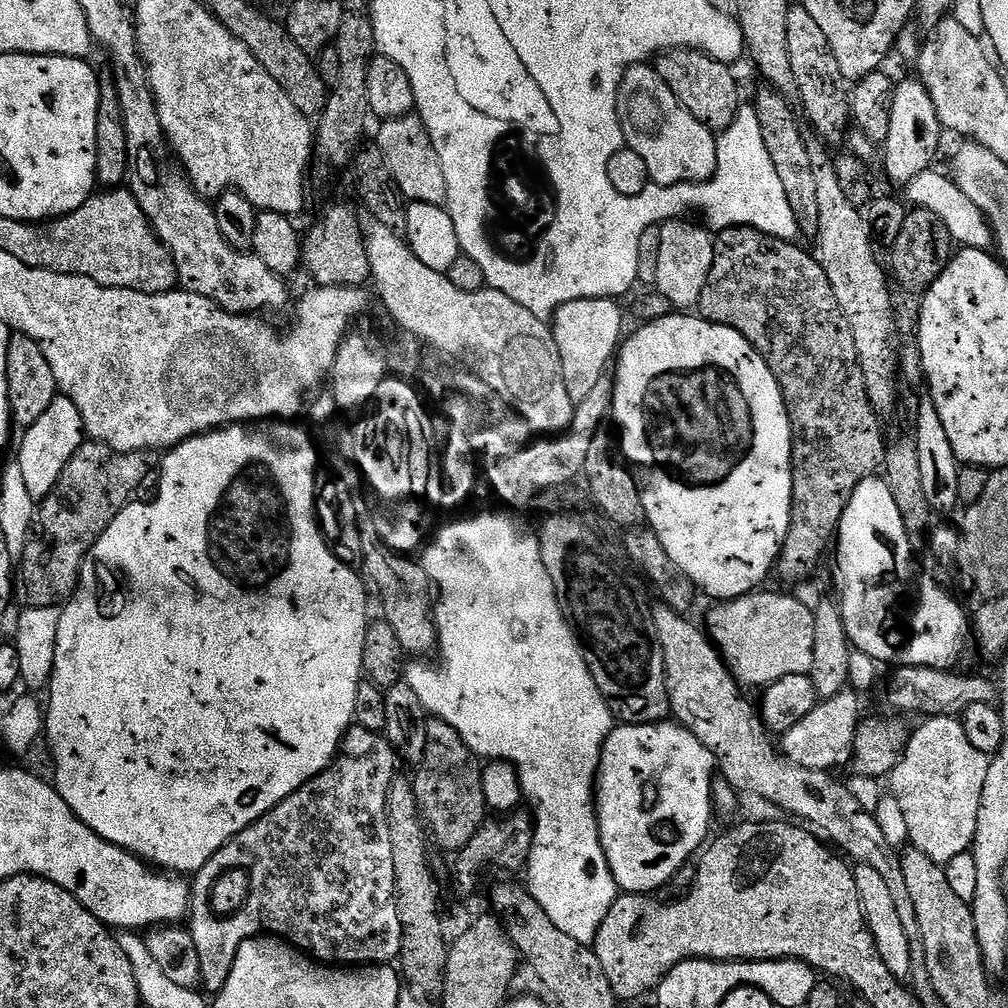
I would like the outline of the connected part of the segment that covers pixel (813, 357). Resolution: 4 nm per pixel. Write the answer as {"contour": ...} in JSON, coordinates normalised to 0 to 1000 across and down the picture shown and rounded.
{"contour":[[[722,226],[718,230],[711,230],[708,234],[708,258],[707,266],[703,268],[702,282],[696,288],[692,301],[692,310],[697,316],[706,321],[724,323],[752,347],[752,351],[764,363],[768,375],[778,392],[778,401],[782,404],[782,414],[786,417],[786,517],[784,526],[780,530],[780,538],[774,546],[772,557],[772,571],[785,577],[798,577],[802,571],[813,560],[813,554],[817,546],[822,545],[823,539],[830,531],[833,523],[833,515],[843,498],[843,490],[861,472],[868,472],[874,467],[877,450],[879,447],[879,436],[873,430],[873,417],[868,405],[866,405],[863,395],[859,391],[859,379],[855,375],[855,363],[851,359],[851,343],[847,343],[847,331],[843,331],[843,319],[835,312],[835,304],[831,304],[831,296],[827,296],[827,288],[823,284],[823,276],[815,268],[815,264],[810,258],[805,249],[797,250],[793,246],[793,241],[784,238],[773,238],[759,230],[753,230],[751,226]]]}

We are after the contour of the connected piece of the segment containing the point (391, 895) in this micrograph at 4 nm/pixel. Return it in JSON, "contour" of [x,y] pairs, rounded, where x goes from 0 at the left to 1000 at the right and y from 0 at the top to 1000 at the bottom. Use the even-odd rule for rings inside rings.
{"contour":[[[356,720],[346,722],[345,727],[341,729],[340,736],[337,737],[337,745],[333,747],[333,752],[326,762],[308,776],[304,776],[304,780],[300,780],[295,786],[288,788],[288,792],[276,796],[276,800],[272,800],[272,804],[268,804],[260,812],[253,813],[247,821],[237,825],[227,837],[220,839],[220,843],[216,843],[212,847],[212,851],[208,851],[208,855],[204,855],[204,859],[200,859],[198,865],[193,866],[191,873],[194,874],[189,874],[188,877],[188,904],[185,910],[185,921],[189,925],[193,941],[196,942],[197,957],[199,958],[198,975],[203,985],[217,986],[220,978],[224,978],[224,970],[228,970],[228,962],[232,958],[232,950],[236,946],[238,936],[247,933],[250,929],[269,927],[279,933],[285,933],[290,939],[298,941],[299,944],[309,948],[311,952],[326,958],[388,957],[390,954],[396,953],[399,919],[395,915],[395,903],[393,902],[391,839],[387,839],[387,819],[383,812],[383,792],[387,784],[387,776],[395,769],[393,758],[395,759],[393,746],[378,727],[368,726]],[[234,857],[242,859],[244,873],[250,873],[250,893],[246,895],[244,903],[236,911],[218,915],[218,913],[208,911],[208,905],[204,899],[206,883],[220,861],[234,859]]]}

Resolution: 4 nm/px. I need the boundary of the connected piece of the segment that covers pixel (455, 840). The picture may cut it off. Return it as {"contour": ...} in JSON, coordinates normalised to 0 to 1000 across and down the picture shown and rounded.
{"contour":[[[429,712],[424,720],[423,748],[413,766],[415,768],[409,772],[410,782],[426,832],[432,840],[434,838],[445,847],[455,845],[465,837],[484,808],[478,786],[477,757],[448,720]]]}

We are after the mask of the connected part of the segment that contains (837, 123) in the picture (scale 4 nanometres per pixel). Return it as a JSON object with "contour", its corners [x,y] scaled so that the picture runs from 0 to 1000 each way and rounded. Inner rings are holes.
{"contour":[[[793,6],[783,7],[782,13],[780,14],[780,50],[784,50],[784,66],[788,69],[788,81],[790,82],[790,95],[792,96],[792,103],[794,99],[793,106],[796,108],[798,106],[797,114],[800,116],[802,114],[802,119],[806,122],[806,127],[811,136],[818,144],[826,145],[825,143],[834,143],[836,144],[839,139],[839,130],[837,131],[837,126],[842,126],[843,123],[843,81],[838,75],[835,73],[835,68],[831,65],[831,58],[827,58],[827,50],[823,50],[823,42],[819,42],[819,34],[815,34],[815,26],[812,26],[812,22],[808,22],[808,17],[805,16],[804,13],[800,11],[800,9],[795,8]]]}

